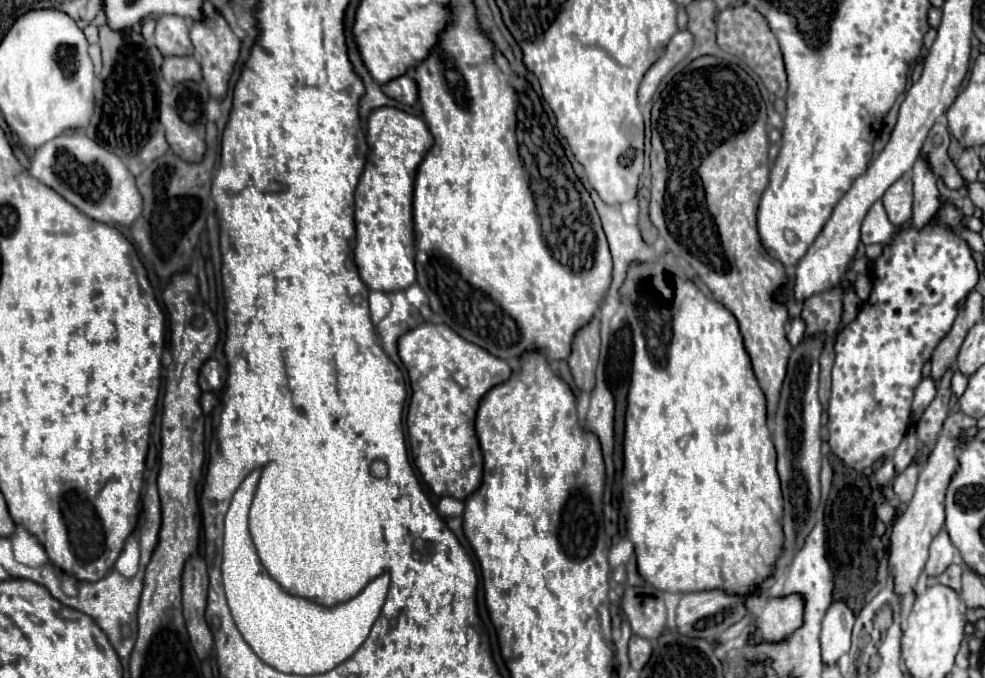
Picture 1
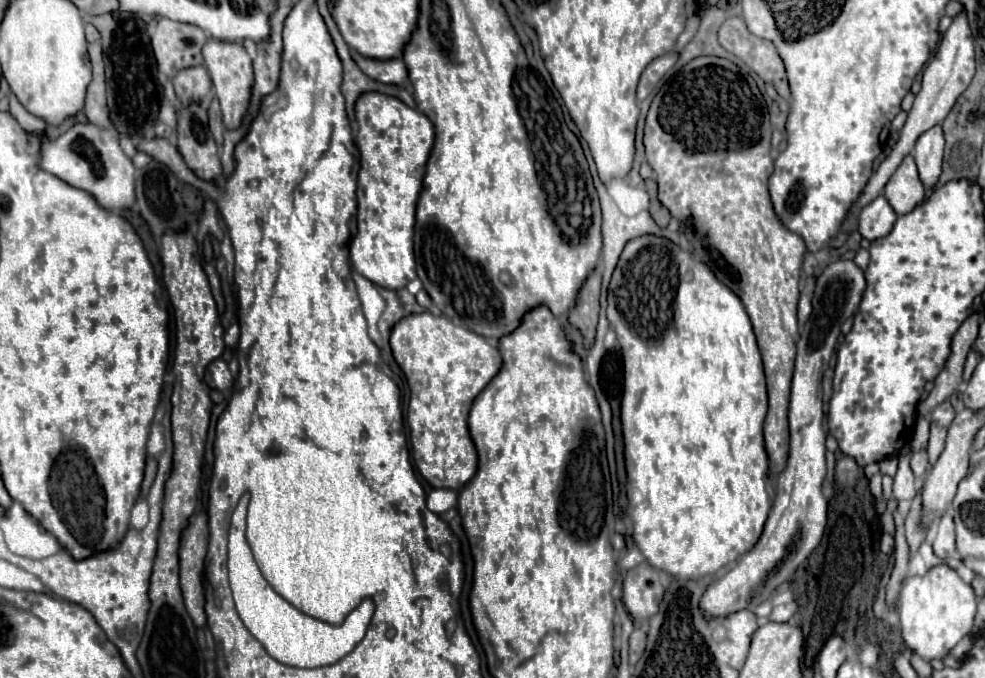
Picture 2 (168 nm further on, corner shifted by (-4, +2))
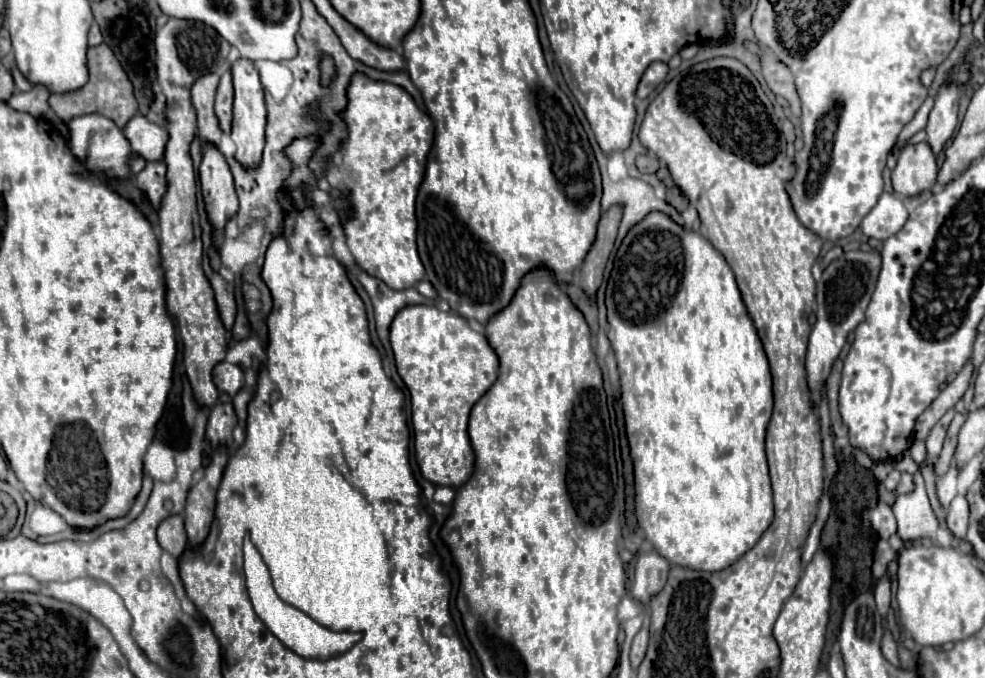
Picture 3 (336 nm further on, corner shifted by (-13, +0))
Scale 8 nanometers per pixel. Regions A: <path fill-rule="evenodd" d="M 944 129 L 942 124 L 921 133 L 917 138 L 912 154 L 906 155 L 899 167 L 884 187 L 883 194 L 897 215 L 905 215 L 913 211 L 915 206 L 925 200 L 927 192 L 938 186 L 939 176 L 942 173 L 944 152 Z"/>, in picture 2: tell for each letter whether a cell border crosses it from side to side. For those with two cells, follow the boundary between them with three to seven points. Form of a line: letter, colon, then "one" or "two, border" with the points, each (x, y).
A: two, border (912, 154), (920, 181), (928, 191)

